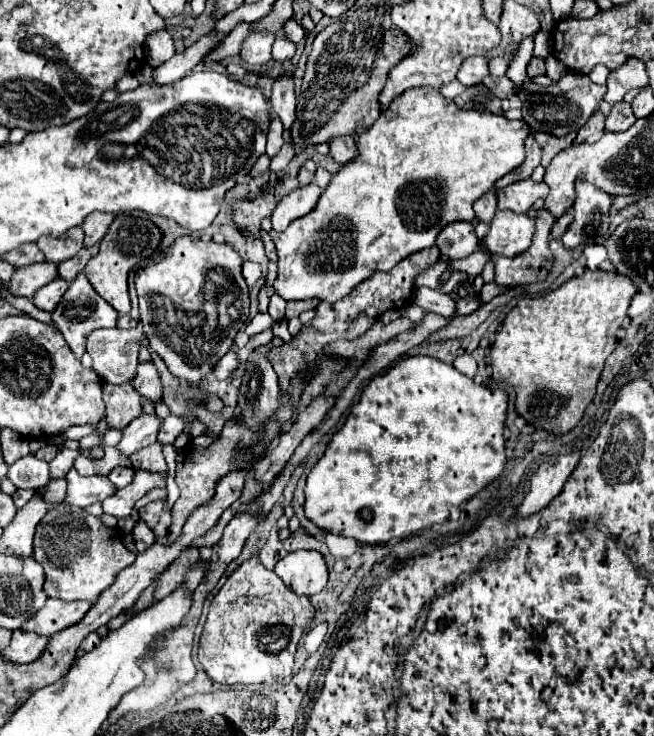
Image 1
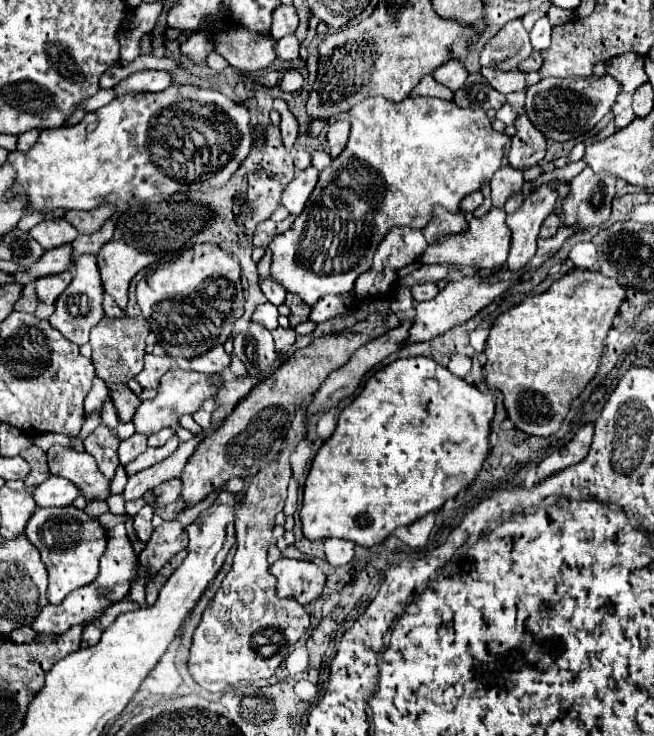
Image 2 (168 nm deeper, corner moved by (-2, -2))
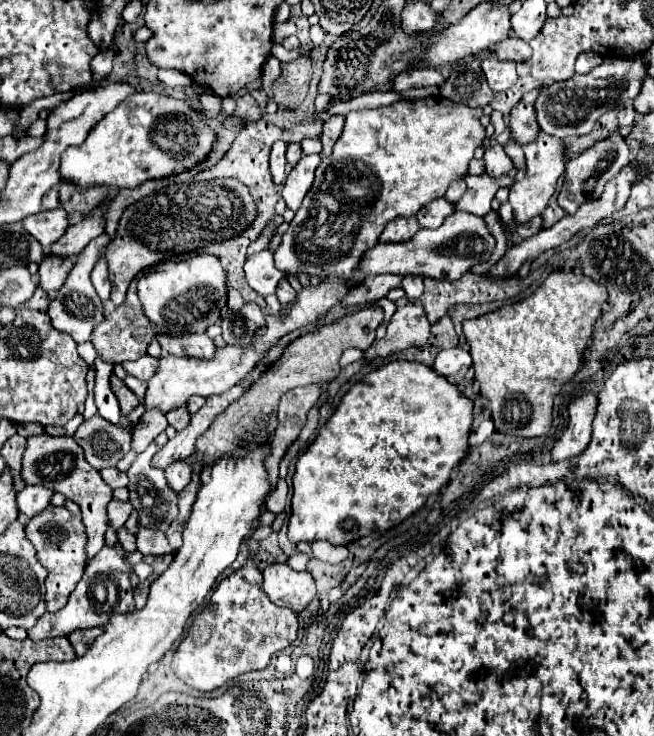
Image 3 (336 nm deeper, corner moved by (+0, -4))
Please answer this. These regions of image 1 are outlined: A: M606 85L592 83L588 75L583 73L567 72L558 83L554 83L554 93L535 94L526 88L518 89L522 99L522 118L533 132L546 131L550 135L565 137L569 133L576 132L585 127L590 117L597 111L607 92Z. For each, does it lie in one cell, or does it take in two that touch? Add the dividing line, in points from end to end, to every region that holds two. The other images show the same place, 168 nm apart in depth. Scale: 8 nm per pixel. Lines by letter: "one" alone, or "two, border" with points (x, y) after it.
A: one

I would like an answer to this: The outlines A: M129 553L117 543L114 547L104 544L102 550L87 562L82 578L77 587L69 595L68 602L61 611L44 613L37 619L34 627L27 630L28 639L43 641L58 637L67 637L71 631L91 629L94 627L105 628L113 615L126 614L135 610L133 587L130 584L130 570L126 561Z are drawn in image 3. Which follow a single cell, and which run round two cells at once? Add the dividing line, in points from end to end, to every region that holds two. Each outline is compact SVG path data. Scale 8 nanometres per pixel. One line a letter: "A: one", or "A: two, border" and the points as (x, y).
A: one

